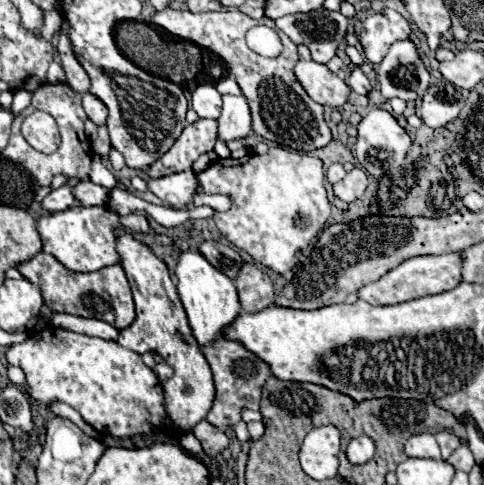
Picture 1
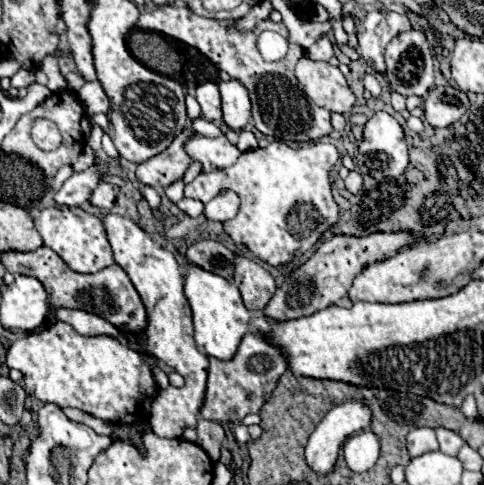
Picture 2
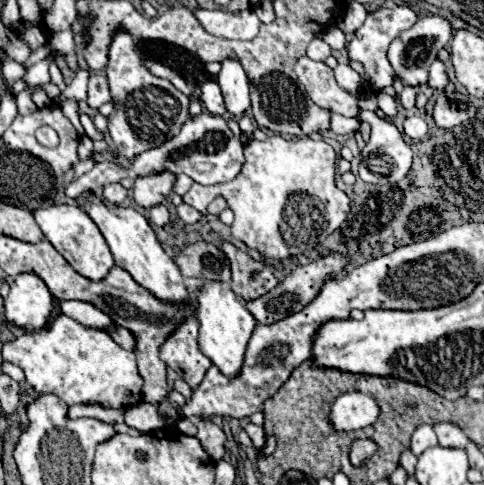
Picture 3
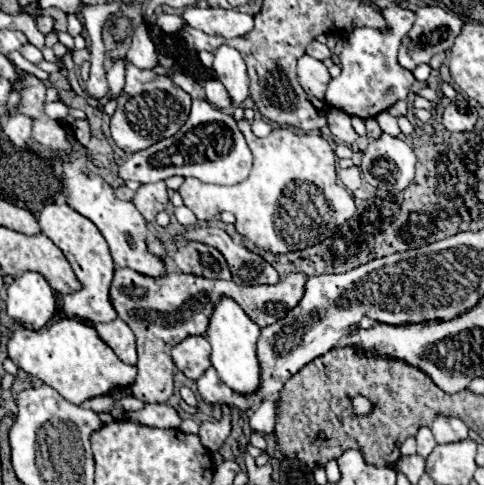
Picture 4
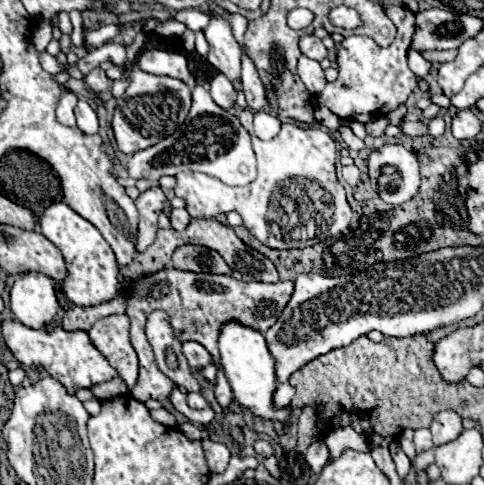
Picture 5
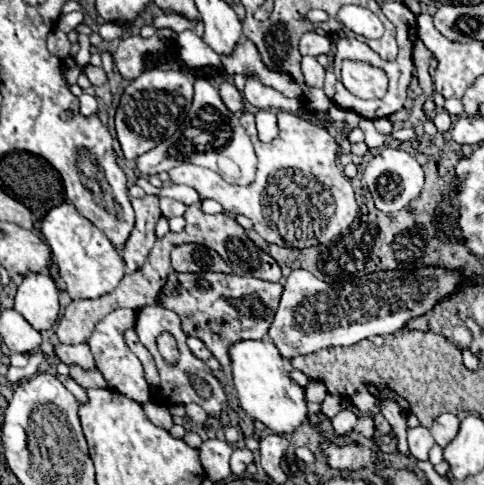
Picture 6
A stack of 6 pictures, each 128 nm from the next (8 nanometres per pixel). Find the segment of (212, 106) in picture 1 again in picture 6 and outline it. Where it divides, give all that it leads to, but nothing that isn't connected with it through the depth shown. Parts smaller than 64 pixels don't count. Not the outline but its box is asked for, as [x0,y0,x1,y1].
[218,82,244,112]

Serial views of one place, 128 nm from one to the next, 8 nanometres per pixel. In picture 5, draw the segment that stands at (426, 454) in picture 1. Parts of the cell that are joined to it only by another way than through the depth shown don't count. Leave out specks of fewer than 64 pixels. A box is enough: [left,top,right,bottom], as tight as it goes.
[414,428,434,452]

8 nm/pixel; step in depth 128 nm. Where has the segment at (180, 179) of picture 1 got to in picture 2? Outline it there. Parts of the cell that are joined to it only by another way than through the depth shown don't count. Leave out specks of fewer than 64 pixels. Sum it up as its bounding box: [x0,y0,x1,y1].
[164,180,184,202]

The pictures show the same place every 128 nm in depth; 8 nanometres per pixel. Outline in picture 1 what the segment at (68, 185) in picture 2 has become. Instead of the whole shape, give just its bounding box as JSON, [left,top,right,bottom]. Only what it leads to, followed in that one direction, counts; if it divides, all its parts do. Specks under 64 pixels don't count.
[42,186,74,212]

